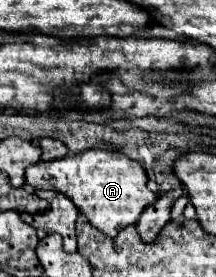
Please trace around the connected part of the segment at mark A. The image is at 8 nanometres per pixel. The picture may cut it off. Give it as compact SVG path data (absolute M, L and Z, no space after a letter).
M86 149L74 157L38 161L26 169L26 183L34 189L52 189L74 201L80 213L108 237L116 237L126 225L134 225L156 193L148 189L148 177L140 163L116 151Z

